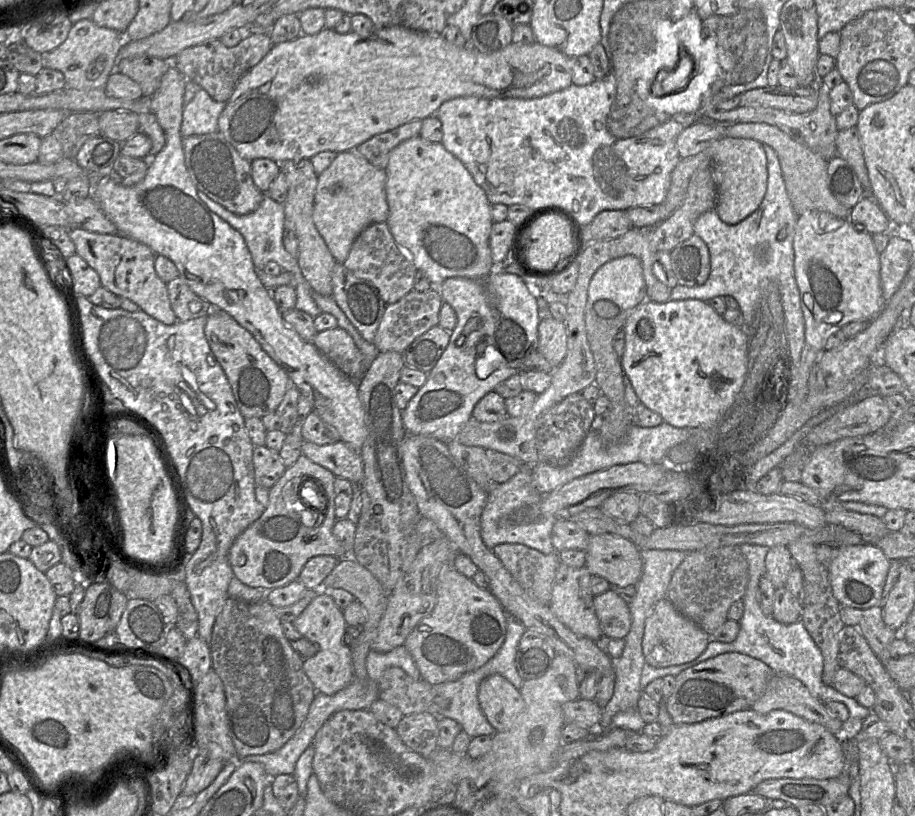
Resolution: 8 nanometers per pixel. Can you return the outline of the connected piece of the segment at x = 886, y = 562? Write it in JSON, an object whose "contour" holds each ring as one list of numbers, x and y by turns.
{"contour":[[874,544,846,545,838,548,829,564,833,595,841,606,868,609,882,605,882,593,891,561]]}

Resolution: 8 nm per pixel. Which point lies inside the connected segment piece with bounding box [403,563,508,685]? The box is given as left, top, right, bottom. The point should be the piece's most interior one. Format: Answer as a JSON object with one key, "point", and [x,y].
{"point":[467,626]}

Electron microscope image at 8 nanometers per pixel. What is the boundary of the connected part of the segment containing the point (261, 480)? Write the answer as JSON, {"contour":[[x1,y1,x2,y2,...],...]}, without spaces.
{"contour":[[255,446,253,450,255,485,270,489,286,470,279,454,267,446]]}

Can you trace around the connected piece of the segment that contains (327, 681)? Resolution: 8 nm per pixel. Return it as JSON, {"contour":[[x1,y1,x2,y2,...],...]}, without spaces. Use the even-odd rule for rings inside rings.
{"contour":[[320,589,315,598,292,624,305,638,319,645,317,653,303,661,304,672,315,690,325,695,333,695,348,686,353,679,353,669,351,648,343,642,347,623,342,609,335,604,333,598]]}

